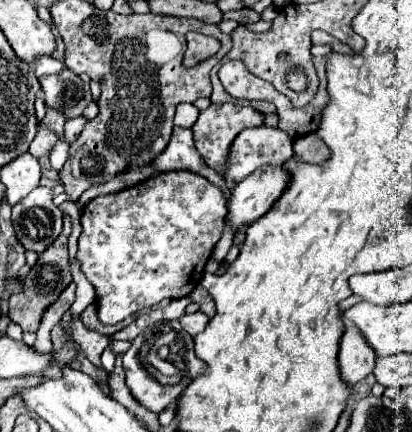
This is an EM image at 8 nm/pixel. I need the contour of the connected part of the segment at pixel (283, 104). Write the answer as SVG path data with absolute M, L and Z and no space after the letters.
M313 57L314 67L320 76L320 88L318 88L318 94L314 96L312 102L308 102L302 108L294 108L284 96L280 96L280 102L274 102L278 116L280 116L278 128L288 132L292 138L316 132L320 126L322 112L324 112L326 104L330 102L328 88L326 88L326 62L325 57Z

